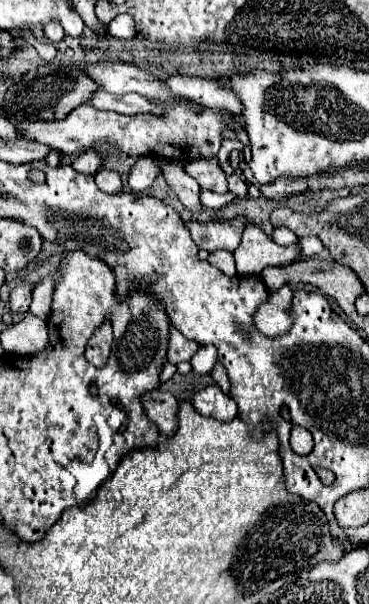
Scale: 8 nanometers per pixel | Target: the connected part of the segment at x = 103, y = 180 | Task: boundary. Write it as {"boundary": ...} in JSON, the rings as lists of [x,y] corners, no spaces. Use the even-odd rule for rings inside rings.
{"boundary":[[[101,170],[95,174],[95,182],[103,192],[117,192],[117,188],[121,188],[121,178],[117,172],[111,170]]]}

